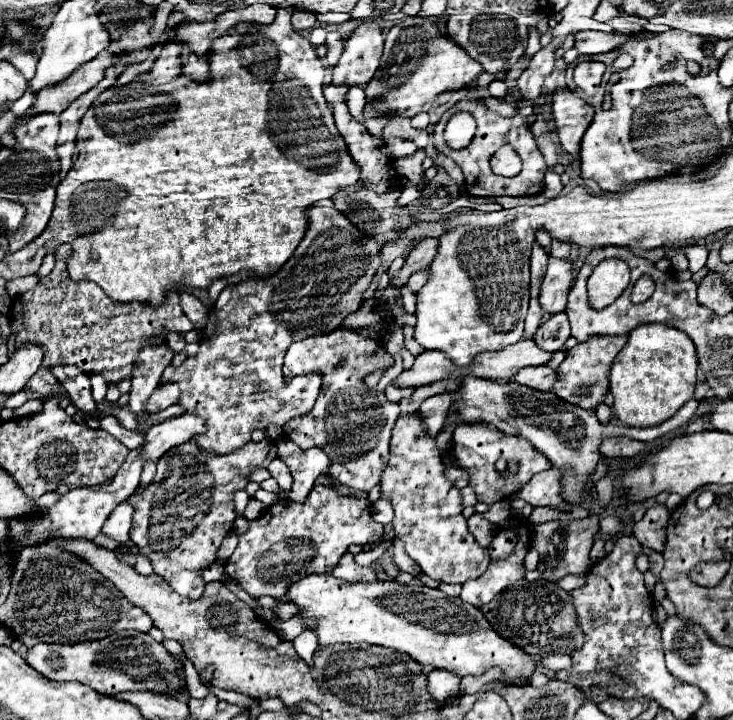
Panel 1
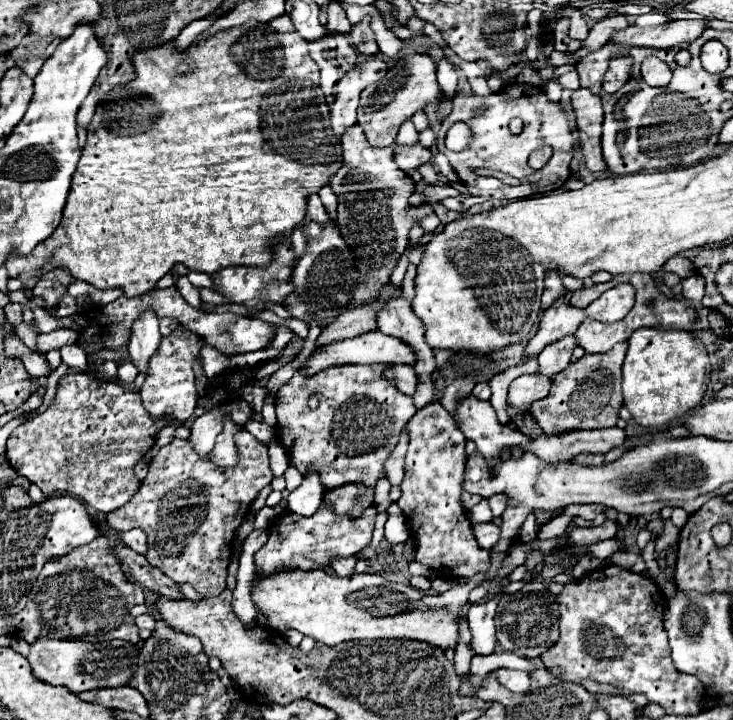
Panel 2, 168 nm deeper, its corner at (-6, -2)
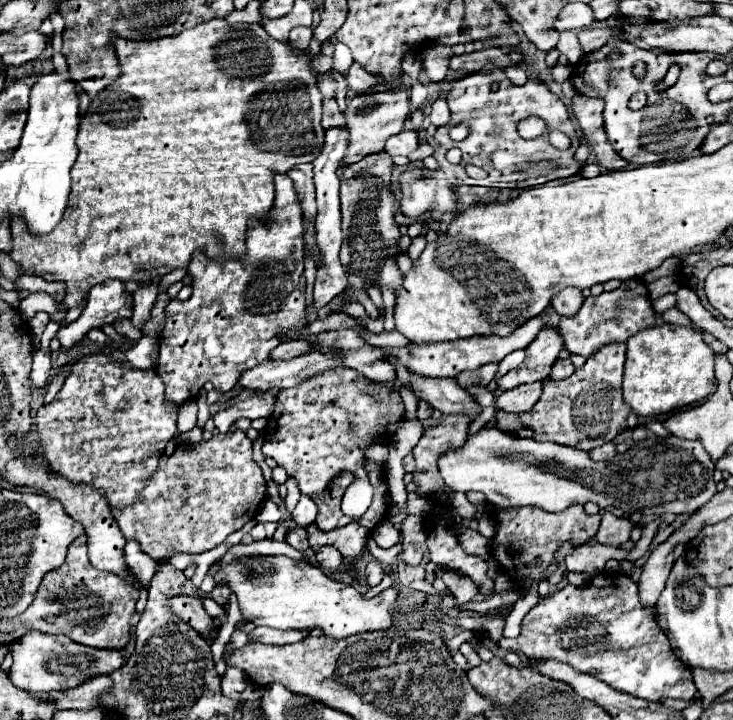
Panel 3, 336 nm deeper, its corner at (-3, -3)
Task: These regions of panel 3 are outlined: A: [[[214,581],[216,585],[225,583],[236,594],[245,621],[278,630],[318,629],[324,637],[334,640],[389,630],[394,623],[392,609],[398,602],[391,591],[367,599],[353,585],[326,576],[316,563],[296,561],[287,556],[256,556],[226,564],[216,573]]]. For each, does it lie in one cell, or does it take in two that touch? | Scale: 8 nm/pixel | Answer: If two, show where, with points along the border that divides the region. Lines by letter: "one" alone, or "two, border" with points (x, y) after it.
A: one

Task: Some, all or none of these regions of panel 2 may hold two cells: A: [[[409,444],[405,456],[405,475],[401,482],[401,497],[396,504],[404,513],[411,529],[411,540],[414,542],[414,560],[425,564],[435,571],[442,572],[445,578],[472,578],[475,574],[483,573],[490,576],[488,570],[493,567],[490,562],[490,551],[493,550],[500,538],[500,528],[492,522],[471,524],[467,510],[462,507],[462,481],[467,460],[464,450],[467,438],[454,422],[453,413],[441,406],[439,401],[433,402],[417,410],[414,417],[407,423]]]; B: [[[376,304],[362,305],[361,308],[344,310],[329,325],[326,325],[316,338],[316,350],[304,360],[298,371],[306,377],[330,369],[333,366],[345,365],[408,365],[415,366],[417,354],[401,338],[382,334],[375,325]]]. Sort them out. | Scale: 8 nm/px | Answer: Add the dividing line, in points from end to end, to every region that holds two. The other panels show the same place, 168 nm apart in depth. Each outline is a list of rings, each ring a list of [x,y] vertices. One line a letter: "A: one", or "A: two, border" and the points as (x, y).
A: two, border (472, 525), (473, 537), (484, 549), (489, 551)
B: two, border (376, 329), (360, 333), (354, 337), (330, 341), (316, 349)

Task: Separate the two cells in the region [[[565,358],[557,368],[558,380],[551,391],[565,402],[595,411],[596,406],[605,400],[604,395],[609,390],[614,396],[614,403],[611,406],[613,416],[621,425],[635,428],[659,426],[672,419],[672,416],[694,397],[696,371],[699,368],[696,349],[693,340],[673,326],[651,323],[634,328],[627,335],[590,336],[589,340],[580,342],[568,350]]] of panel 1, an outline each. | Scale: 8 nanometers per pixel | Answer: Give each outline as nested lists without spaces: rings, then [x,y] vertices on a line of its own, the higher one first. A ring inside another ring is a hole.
[[[659,323],[643,324],[643,326],[634,328],[634,330],[628,333],[627,336],[628,341],[626,345],[624,345],[624,348],[620,350],[616,356],[616,359],[614,359],[609,376],[609,391],[612,392],[611,394],[614,396],[614,403],[611,406],[613,416],[619,420],[621,425],[629,427],[648,428],[659,426],[660,424],[666,422],[666,420],[672,419],[672,416],[675,416],[676,412],[679,412],[680,408],[682,408],[684,404],[688,402],[688,400],[691,400],[694,397],[694,388],[697,383],[696,371],[699,368],[699,365],[693,340],[691,340],[690,337],[681,330],[673,328],[673,326],[667,326],[666,324]]]
[[[594,335],[590,336],[589,340],[576,344],[566,352],[566,359],[557,368],[558,380],[551,391],[565,402],[595,411],[596,406],[605,400],[604,395],[609,390],[612,363],[627,341],[627,335]]]

